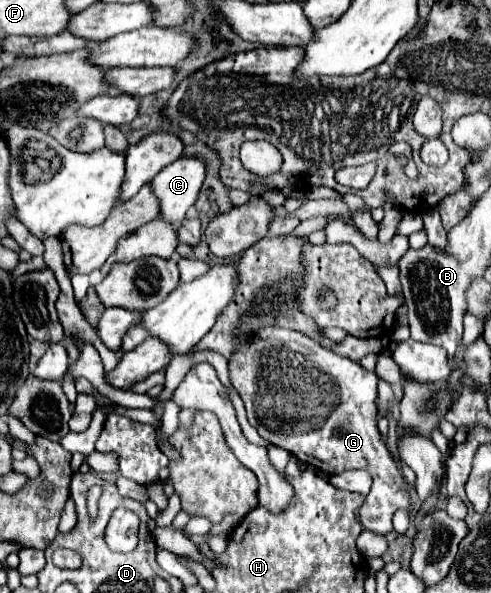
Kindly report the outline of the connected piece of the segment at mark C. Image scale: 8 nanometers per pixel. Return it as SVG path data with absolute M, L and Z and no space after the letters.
M199 155L179 157L151 181L151 187L161 201L161 219L179 225L185 211L195 205L201 185L207 175L207 163Z

